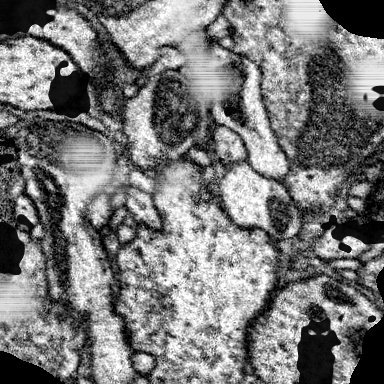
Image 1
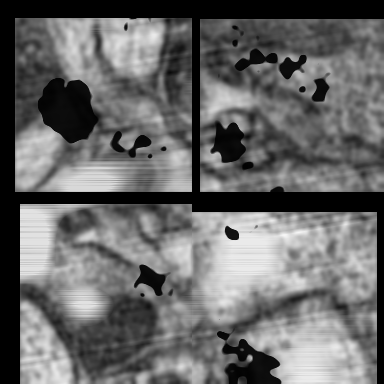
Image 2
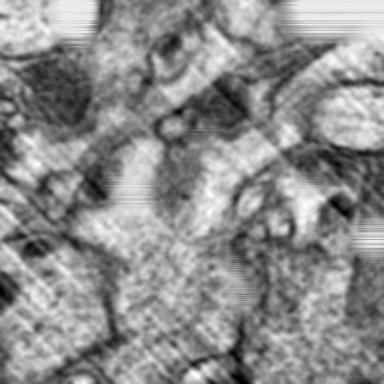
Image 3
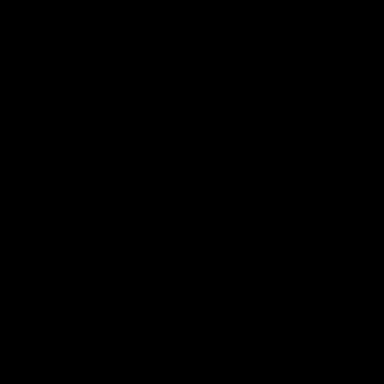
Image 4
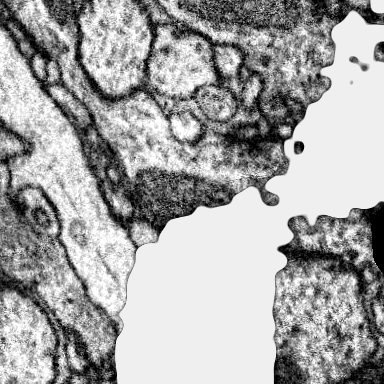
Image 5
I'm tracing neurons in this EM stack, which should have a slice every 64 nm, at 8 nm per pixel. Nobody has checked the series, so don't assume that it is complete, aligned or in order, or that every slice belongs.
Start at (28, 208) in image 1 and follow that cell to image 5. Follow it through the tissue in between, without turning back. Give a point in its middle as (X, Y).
(228, 60)

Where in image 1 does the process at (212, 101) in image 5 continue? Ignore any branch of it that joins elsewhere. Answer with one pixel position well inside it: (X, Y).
(99, 212)

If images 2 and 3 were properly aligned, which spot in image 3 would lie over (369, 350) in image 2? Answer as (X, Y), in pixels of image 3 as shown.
(52, 376)

